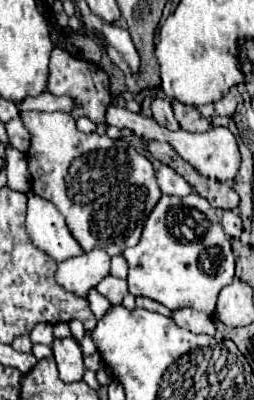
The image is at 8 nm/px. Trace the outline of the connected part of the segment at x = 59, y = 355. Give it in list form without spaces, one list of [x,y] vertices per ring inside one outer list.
[[[55,338],[53,354],[59,368],[59,378],[63,382],[77,382],[83,378],[83,356],[81,348],[73,338]]]

